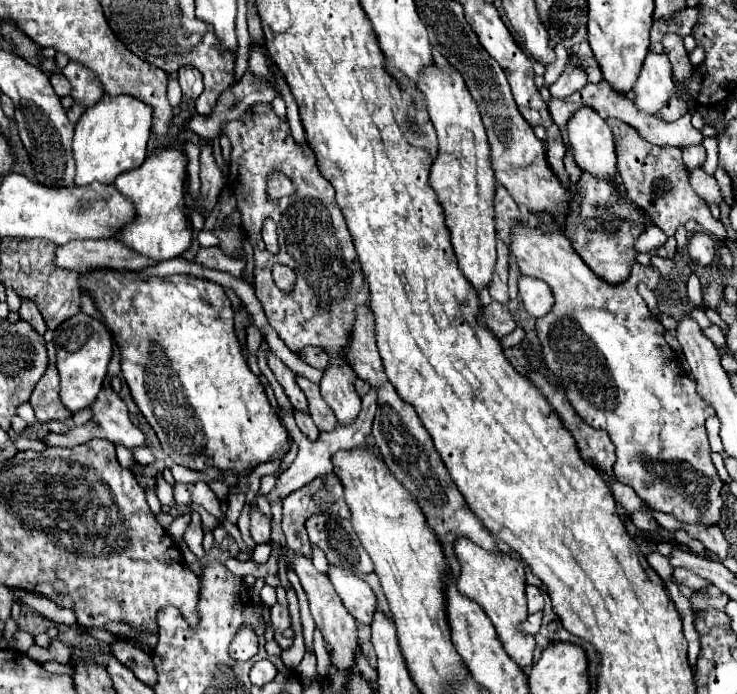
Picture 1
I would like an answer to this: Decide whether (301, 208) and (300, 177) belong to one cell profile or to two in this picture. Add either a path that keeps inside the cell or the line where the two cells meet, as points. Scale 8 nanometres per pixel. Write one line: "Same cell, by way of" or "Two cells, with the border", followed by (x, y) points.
Same cell, by way of (302, 193)

